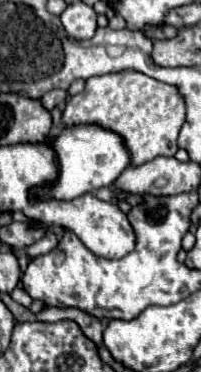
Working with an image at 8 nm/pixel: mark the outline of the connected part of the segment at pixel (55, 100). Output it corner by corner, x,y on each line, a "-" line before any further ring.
57,89
57,91
49,91
49,93
45,93
45,97
41,97
41,103
43,103
45,109
51,111
51,109
53,109
55,105
59,105
65,97
67,97
67,93
61,91
61,89

